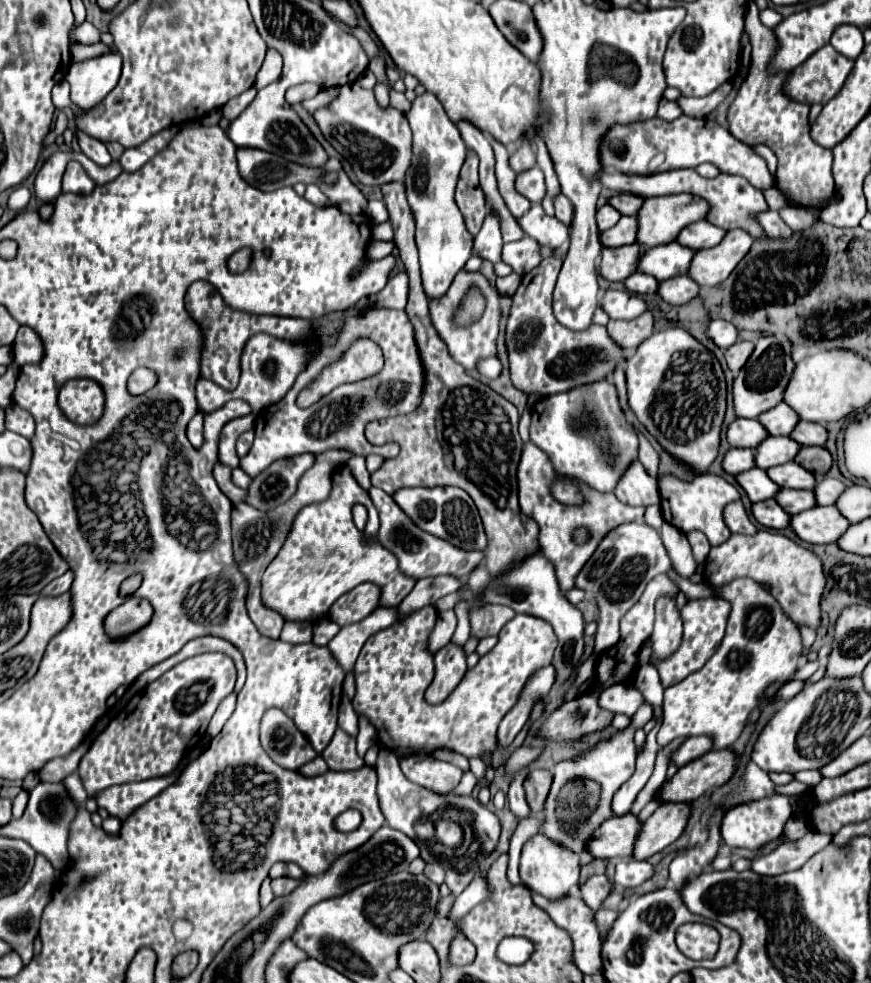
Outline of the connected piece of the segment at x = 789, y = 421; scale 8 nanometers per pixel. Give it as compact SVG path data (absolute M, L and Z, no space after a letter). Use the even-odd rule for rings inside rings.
M780 402L768 412L762 412L758 416L758 422L770 436L788 436L794 430L794 424L798 424L798 416L794 416L794 410L790 410L788 404Z

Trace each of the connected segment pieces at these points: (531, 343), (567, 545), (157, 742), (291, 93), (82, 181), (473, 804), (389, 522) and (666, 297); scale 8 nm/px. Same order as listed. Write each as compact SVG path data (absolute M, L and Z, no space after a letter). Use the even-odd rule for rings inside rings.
M548 256L544 258L534 270L530 270L516 294L512 296L512 308L510 308L510 316L506 322L506 348L508 348L508 362L510 362L510 380L514 384L516 390L524 392L526 396L530 394L558 394L558 392L566 392L578 384L590 384L590 380L602 380L602 376L610 378L612 370L626 364L624 358L624 350L620 350L608 336L606 328L594 324L592 328L588 328L586 332L574 332L574 330L566 330L552 314L552 292L556 286L557 278L562 267L562 260Z
M526 442L522 450L522 458L518 464L518 492L520 492L520 508L526 516L538 522L540 526L540 550L542 554L554 564L556 578L562 590L574 588L574 578L586 564L586 560L592 556L600 540L610 532L614 526L622 522L644 522L644 510L638 506L622 504L614 494L592 494L582 508L566 508L560 504L554 504L554 498L550 496L550 484L554 482L554 468L550 464L550 458L546 452L542 452L536 444ZM586 528L590 538L584 544L574 542L574 530Z
M208 652L208 654L198 654L194 658L180 662L178 666L174 666L172 670L162 674L158 680L148 684L142 692L138 692L126 704L124 710L120 710L114 716L114 720L108 724L108 728L94 738L88 754L82 758L78 772L84 782L84 788L88 792L88 798L94 798L96 792L102 792L116 784L160 778L160 776L168 776L170 772L174 772L178 762L206 734L212 714L216 712L220 700L234 690L234 682L236 682L234 662L222 652Z
M298 84L298 86L292 86L286 92L286 102L288 104L298 104L298 102L302 102L306 98L314 98L318 92L320 92L318 84Z
M70 162L62 180L62 190L64 192L74 192L74 194L90 194L92 192L92 178L86 174L80 162Z
M380 750L376 772L378 772L378 802L386 818L386 824L412 838L418 844L420 858L424 862L440 864L446 868L446 884L452 896L440 900L436 910L438 918L446 918L454 904L454 898L466 888L466 884L470 884L474 874L480 870L484 858L488 858L488 854L494 850L500 836L500 822L490 810L486 810L472 796L458 796L454 792L438 794L434 790L422 788L406 780L406 776L398 766L398 756L390 750ZM424 828L432 828L432 832L428 832L426 836Z
M370 488L370 496L376 502L376 508L380 510L380 528L376 532L376 542L382 544L386 550L390 550L400 564L400 570L406 576L412 576L416 580L426 578L426 576L440 576L440 574L452 574L452 576L462 576L466 578L480 562L482 562L482 552L478 550L462 550L456 548L450 542L420 530L402 510L400 506L380 488Z
M674 276L670 280L660 282L658 294L662 296L664 302L680 306L680 304L686 304L692 298L696 298L698 284L694 284L694 280L690 280L688 276Z

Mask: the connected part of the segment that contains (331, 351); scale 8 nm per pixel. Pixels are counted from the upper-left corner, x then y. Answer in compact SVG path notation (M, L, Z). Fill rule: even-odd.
M368 310L364 316L358 318L346 316L344 332L338 335L336 343L314 350L308 366L298 376L294 388L278 404L264 410L262 432L260 432L260 414L256 416L254 426L256 438L250 452L244 458L240 458L240 468L250 478L254 478L276 460L294 458L300 454L322 454L330 448L346 448L348 452L362 456L380 454L384 458L394 458L398 456L398 444L390 442L384 446L372 446L364 436L364 428L372 420L406 414L418 408L422 396L422 384L424 384L424 372L418 360L418 348L414 348L414 330L410 328L410 320L406 320L404 310ZM360 338L368 338L382 348L386 358L384 370L370 380L338 386L334 392L330 392L330 396L324 396L308 410L299 408L296 401L300 390L307 387L320 375L324 367L340 358L342 352L346 352L346 348L350 348L350 344Z

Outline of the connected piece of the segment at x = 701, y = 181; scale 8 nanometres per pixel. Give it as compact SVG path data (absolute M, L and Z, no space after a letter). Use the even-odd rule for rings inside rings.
M684 168L684 170L670 170L670 172L658 172L658 174L622 174L622 172L602 172L602 184L604 188L612 188L616 192L630 192L640 198L652 198L652 196L666 196L666 194L692 194L700 196L708 202L710 210L706 214L706 220L718 228L724 230L734 230L742 228L746 230L752 240L766 240L764 228L758 224L758 214L766 212L768 204L762 192L746 184L742 176L726 176L720 174L716 178L702 178L696 170Z

